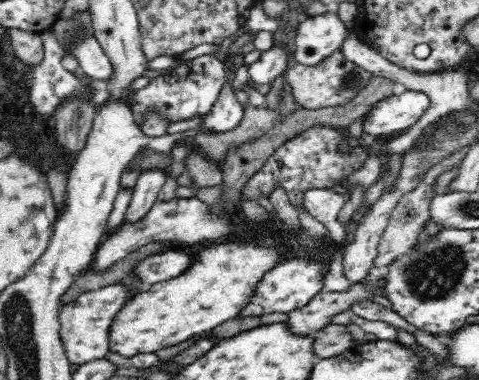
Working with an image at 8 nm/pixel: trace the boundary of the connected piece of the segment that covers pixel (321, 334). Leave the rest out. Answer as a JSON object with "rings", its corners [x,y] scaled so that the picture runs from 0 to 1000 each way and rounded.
{"rings":[[[685,853],[656,876],[656,926],[670,945],[714,932],[741,905],[745,903],[722,853]]]}

